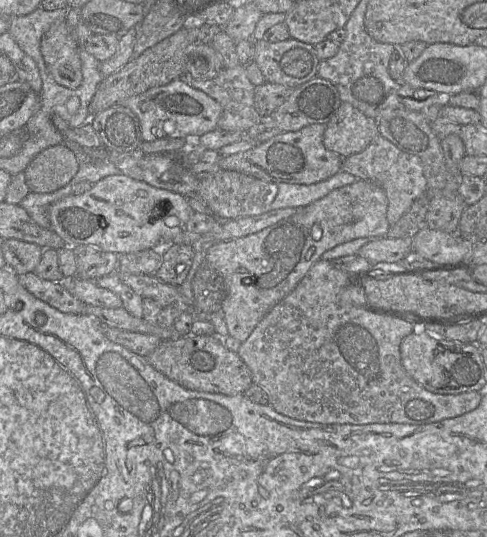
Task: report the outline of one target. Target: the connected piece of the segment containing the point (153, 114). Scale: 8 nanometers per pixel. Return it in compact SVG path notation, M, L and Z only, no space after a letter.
M184 77L131 96L122 101L122 106L129 108L137 115L143 141L183 138L193 143L204 133L217 128L222 113L222 107L217 101L203 91L191 87Z

